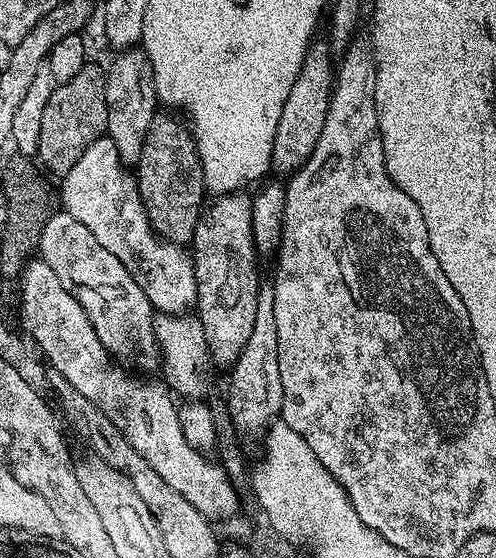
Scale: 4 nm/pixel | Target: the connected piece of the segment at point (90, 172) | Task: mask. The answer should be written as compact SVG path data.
M103 136L88 144L88 152L72 164L61 182L61 209L76 216L76 220L96 236L98 243L128 268L132 280L140 284L155 311L163 315L185 315L195 309L198 285L193 257L183 247L158 237L150 227L140 200L137 177L122 165L116 144L112 144L110 137Z

